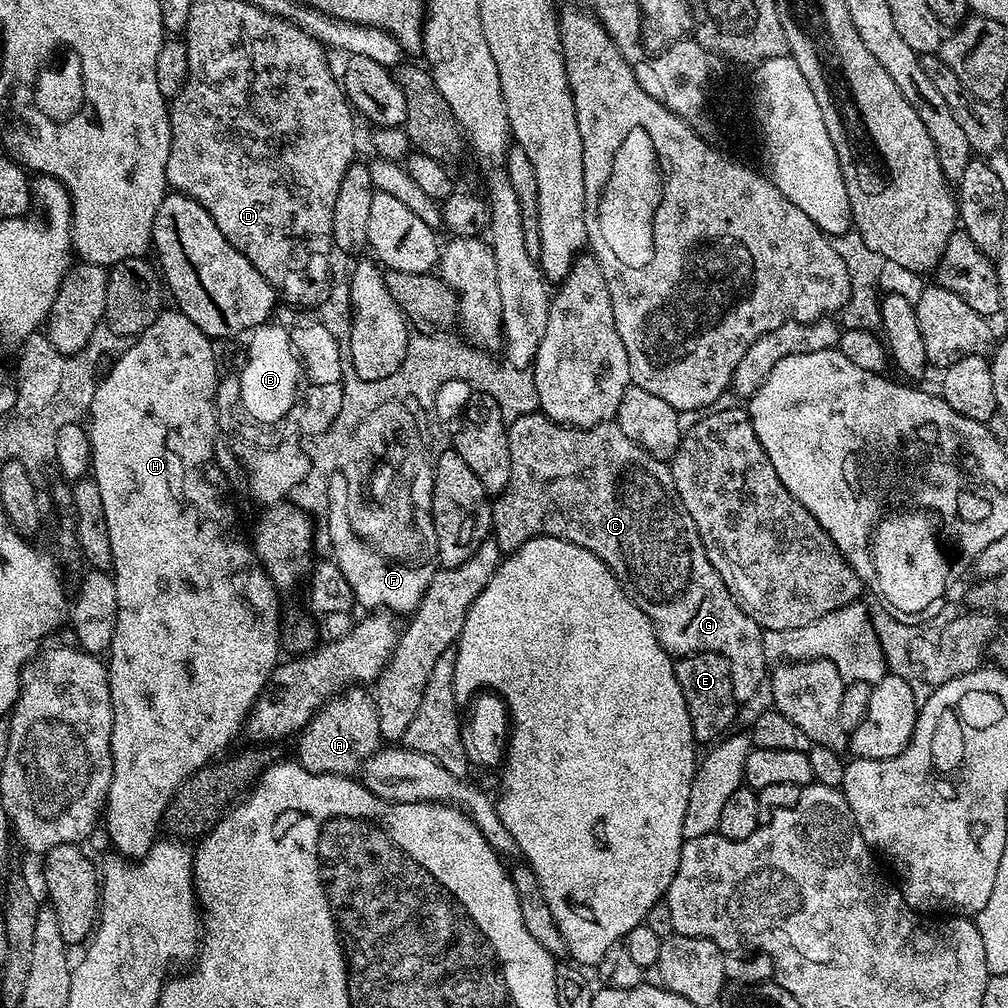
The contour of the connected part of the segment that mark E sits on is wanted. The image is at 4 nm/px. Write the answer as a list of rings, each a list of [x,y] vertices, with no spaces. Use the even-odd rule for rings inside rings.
[[[714,652],[692,653],[689,656],[679,657],[674,667],[678,686],[682,690],[682,698],[686,698],[686,710],[690,714],[692,735],[700,742],[719,741],[732,728],[730,726],[735,722],[736,710],[738,710],[727,658]]]

